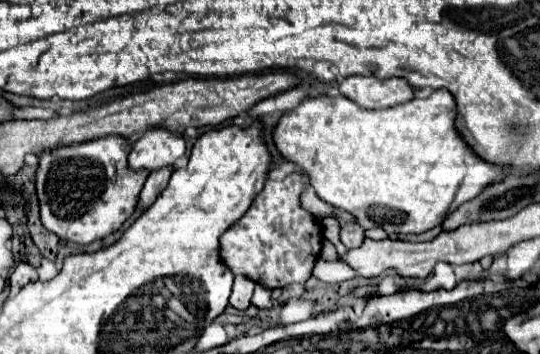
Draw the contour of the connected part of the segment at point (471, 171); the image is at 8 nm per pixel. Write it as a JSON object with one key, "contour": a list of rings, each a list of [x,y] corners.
{"contour":[[[446,89],[432,91],[426,99],[414,97],[408,103],[378,111],[354,105],[344,95],[318,95],[304,99],[298,107],[286,111],[276,123],[272,139],[286,161],[302,167],[316,195],[328,205],[354,215],[362,229],[380,227],[388,235],[424,233],[440,225],[446,215],[454,213],[462,203],[474,199],[482,187],[502,173],[500,167],[492,167],[492,163],[476,159],[454,129],[454,119],[456,103]]]}

